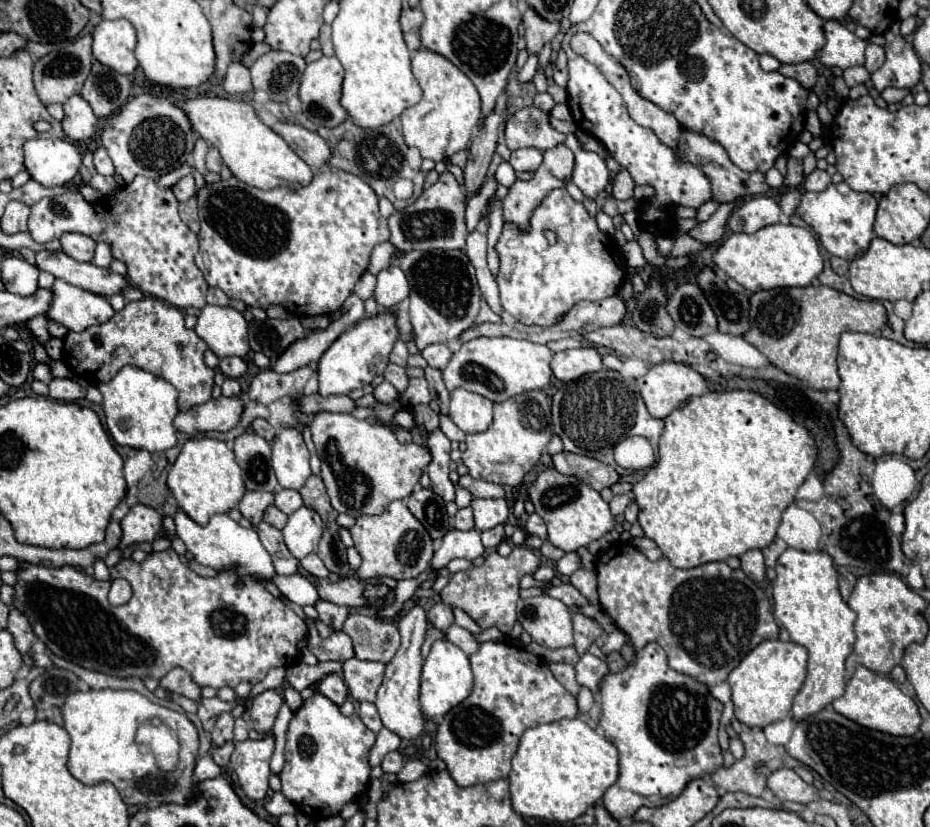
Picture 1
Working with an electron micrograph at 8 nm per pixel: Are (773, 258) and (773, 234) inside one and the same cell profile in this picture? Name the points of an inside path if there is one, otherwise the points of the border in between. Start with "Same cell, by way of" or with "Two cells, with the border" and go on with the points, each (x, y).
Same cell, by way of (764, 252)

